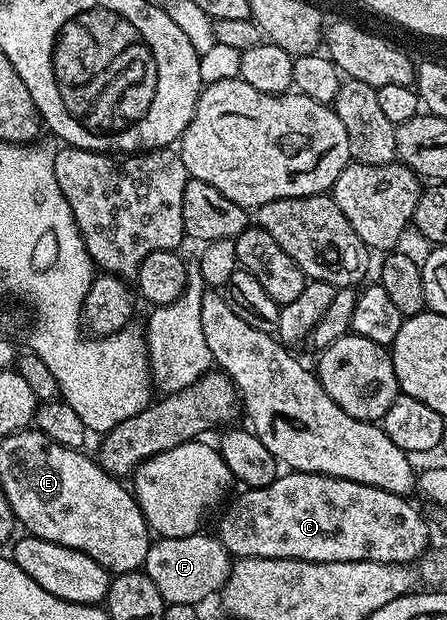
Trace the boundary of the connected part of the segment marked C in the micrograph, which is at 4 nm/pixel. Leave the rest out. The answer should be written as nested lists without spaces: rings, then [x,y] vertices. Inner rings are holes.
[[[288,471],[279,479],[271,481],[266,487],[261,489],[245,488],[244,493],[240,493],[236,498],[233,496],[227,502],[228,510],[220,517],[220,531],[218,531],[219,541],[231,554],[233,558],[241,557],[261,557],[262,559],[282,559],[289,557],[295,561],[321,561],[322,563],[354,563],[355,561],[373,561],[374,563],[386,563],[387,565],[407,565],[429,552],[428,545],[428,525],[424,522],[424,517],[411,505],[407,496],[391,494],[390,491],[380,490],[376,486],[363,485],[362,483],[347,481],[344,478],[328,477],[320,473],[300,473]]]

